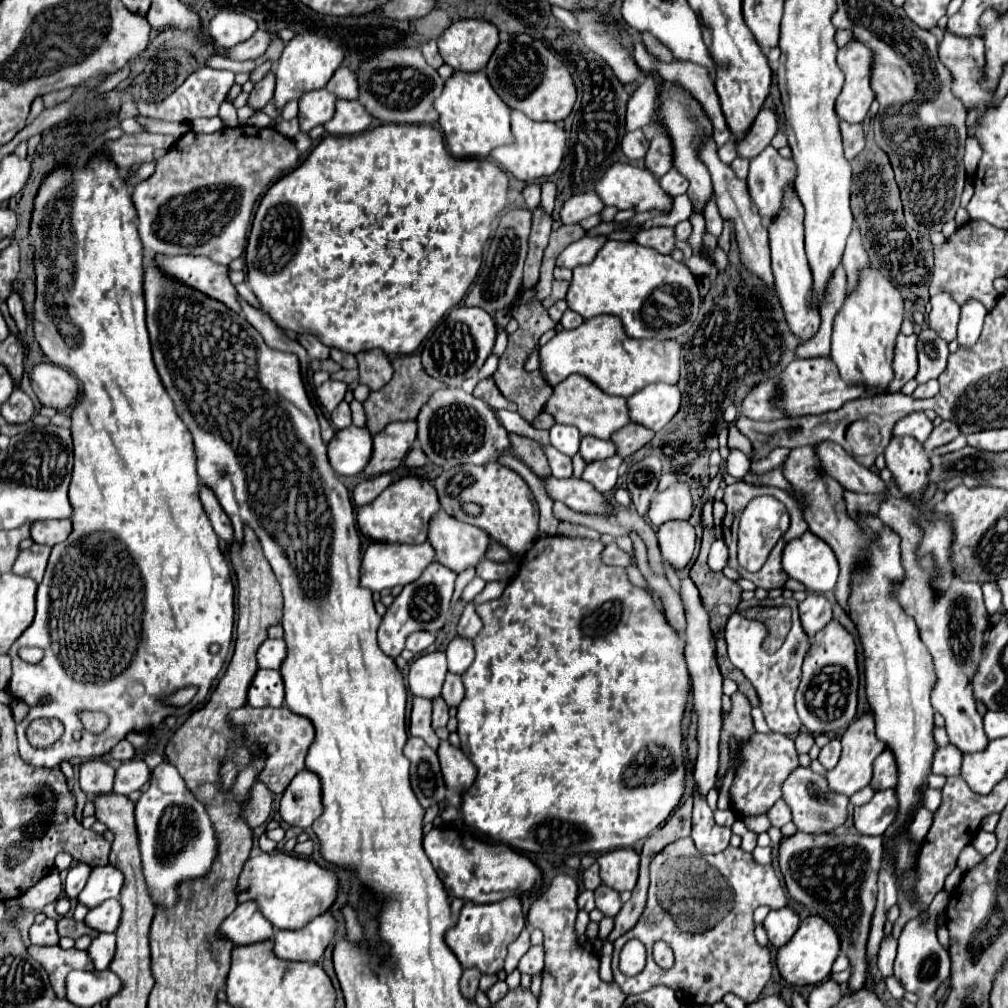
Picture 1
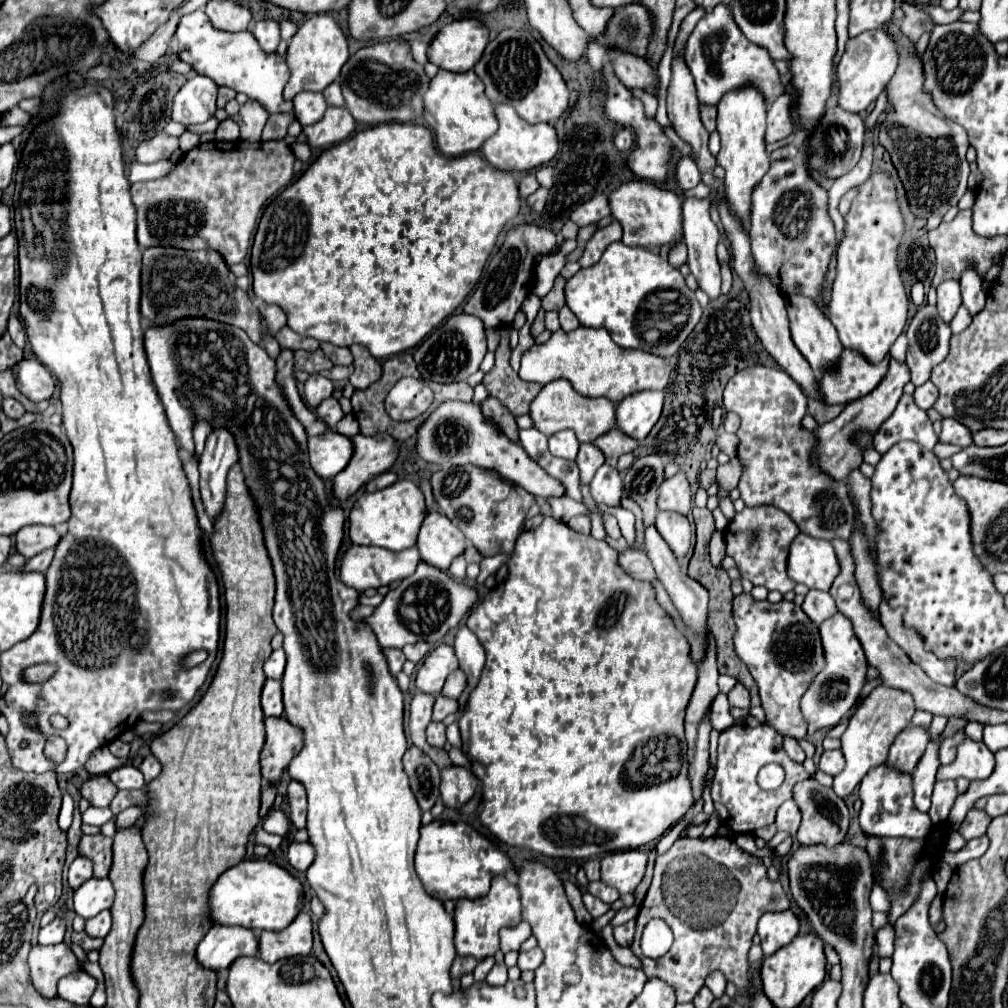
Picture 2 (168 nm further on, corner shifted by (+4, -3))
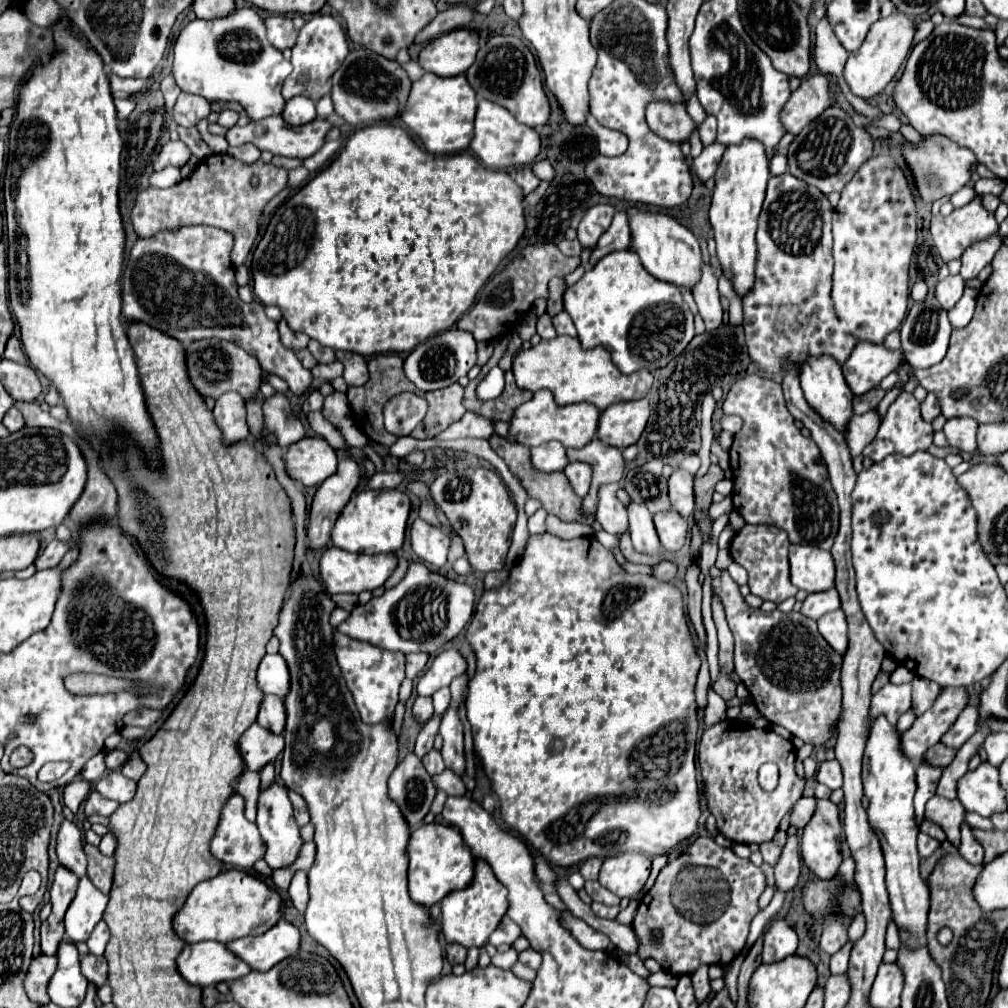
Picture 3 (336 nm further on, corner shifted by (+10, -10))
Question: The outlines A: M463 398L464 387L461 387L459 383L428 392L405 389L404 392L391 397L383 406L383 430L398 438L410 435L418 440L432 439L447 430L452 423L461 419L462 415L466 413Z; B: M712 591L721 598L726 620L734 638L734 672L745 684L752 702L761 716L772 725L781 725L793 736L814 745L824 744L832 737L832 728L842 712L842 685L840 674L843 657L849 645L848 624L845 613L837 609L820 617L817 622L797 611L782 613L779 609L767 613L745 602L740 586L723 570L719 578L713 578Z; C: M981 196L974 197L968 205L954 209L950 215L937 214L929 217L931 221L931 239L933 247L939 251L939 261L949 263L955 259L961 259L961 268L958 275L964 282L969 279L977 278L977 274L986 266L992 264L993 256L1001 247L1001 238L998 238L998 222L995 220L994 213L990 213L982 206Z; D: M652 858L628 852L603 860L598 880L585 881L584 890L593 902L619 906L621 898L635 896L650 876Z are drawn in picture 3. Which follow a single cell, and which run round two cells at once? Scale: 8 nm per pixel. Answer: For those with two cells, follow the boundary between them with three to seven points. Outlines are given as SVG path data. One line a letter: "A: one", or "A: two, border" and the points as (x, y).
A: two, border (418, 393), (428, 401), (428, 407), (424, 416), (410, 434)
B: two, border (816, 622), (820, 635), (843, 656)
C: two, border (997, 234), (994, 233), (990, 237), (978, 240), (960, 258)
D: two, border (598, 879), (602, 886), (620, 898)

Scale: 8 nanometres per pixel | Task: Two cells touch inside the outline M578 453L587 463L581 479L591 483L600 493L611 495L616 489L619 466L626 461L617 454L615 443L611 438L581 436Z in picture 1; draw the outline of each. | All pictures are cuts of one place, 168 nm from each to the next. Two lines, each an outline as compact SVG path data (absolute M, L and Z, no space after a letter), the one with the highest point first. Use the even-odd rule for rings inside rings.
M591 435L581 436L579 452L586 463L608 459L617 454L615 443L609 439L598 439Z
M619 454L608 459L590 461L585 465L581 479L591 483L591 486L600 491L600 493L611 495L616 489L619 466L624 461L626 460Z

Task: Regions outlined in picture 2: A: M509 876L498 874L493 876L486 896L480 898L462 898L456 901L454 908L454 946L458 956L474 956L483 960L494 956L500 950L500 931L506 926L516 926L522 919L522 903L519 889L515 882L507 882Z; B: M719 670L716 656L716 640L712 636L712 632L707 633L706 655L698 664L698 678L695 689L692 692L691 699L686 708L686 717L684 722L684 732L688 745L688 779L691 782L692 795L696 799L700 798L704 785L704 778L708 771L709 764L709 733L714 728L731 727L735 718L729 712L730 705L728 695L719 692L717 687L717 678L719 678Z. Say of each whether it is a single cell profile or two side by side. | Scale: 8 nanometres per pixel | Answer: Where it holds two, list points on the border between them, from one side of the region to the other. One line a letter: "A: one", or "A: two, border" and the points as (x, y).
A: one
B: two, border (719, 692), (711, 702), (710, 711), (707, 714), (707, 719), (714, 727)

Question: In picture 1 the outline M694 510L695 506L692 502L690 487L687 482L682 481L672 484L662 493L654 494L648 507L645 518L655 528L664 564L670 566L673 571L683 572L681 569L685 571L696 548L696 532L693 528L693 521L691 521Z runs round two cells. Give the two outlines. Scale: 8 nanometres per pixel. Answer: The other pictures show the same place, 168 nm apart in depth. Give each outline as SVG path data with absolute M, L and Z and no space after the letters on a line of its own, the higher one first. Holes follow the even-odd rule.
M679 481L662 493L654 494L645 518L656 529L666 521L691 521L694 510L688 483Z
M673 520L663 522L663 525L655 529L664 564L673 571L685 571L692 559L696 548L696 532L693 527L693 521Z

